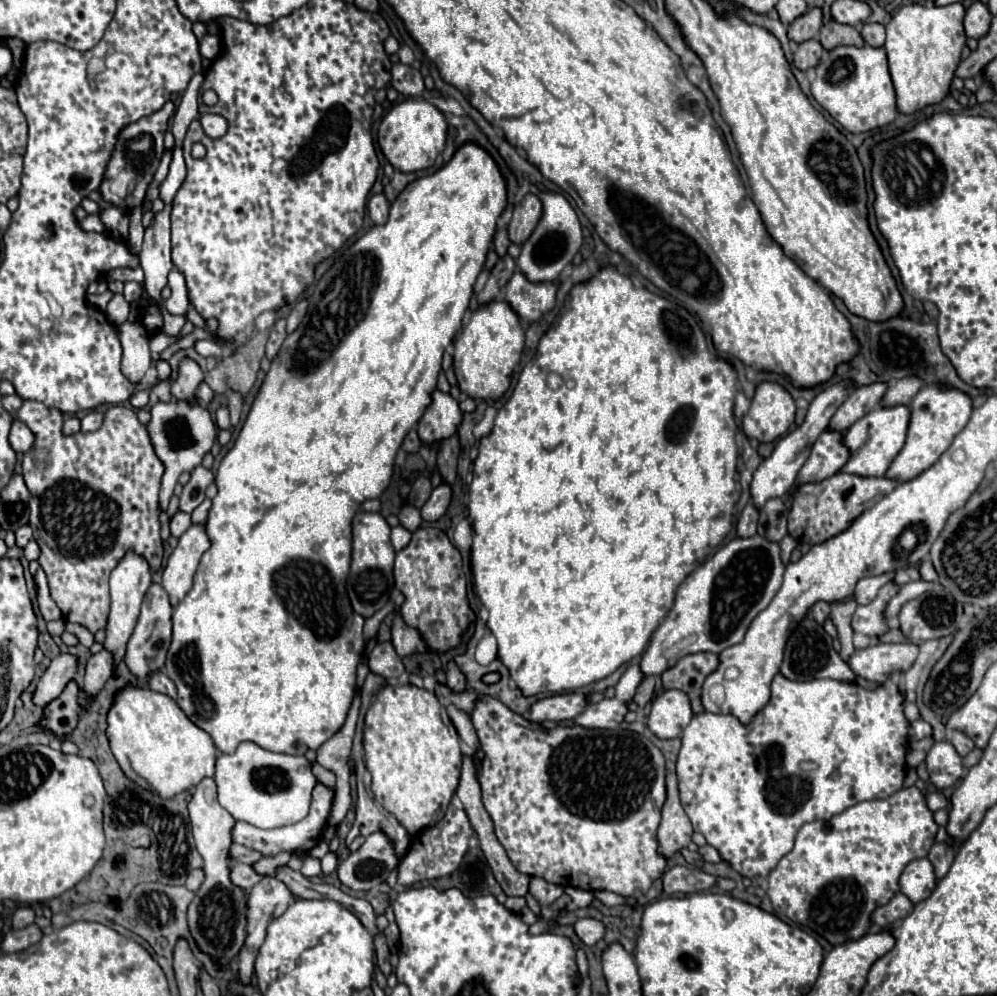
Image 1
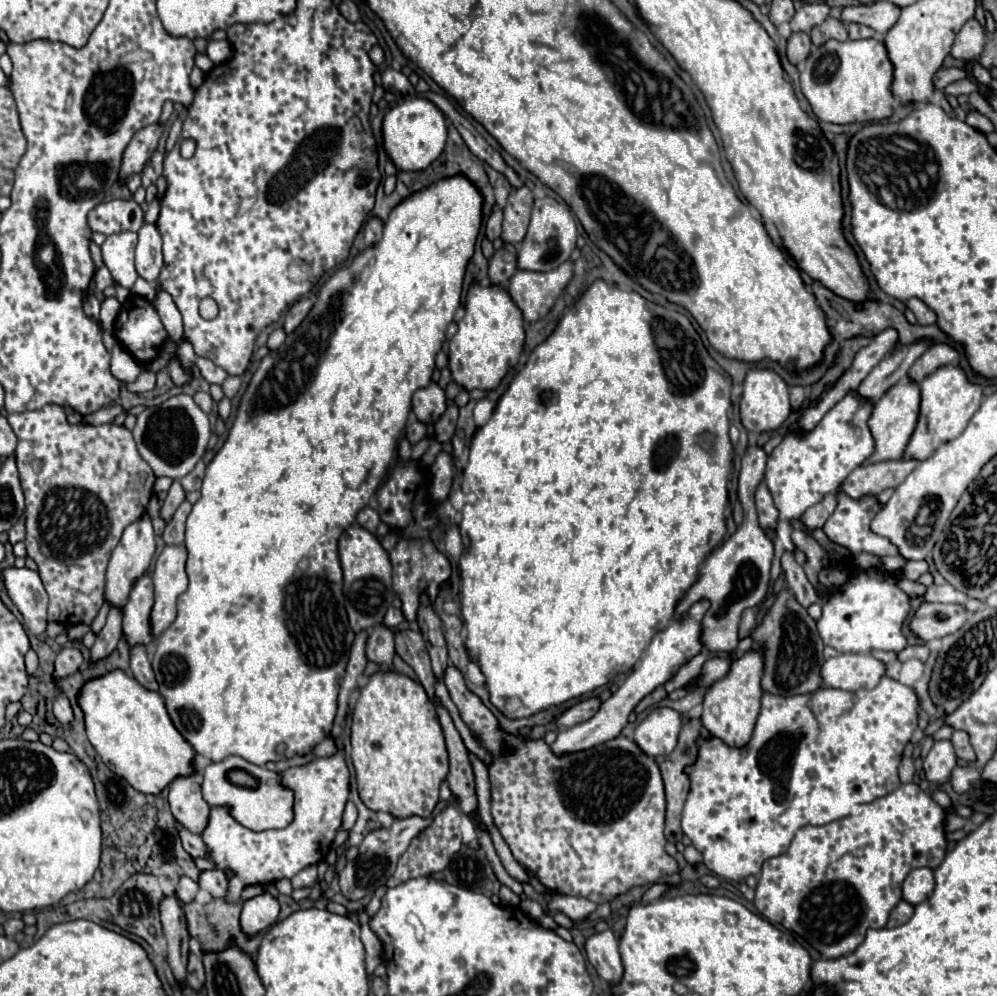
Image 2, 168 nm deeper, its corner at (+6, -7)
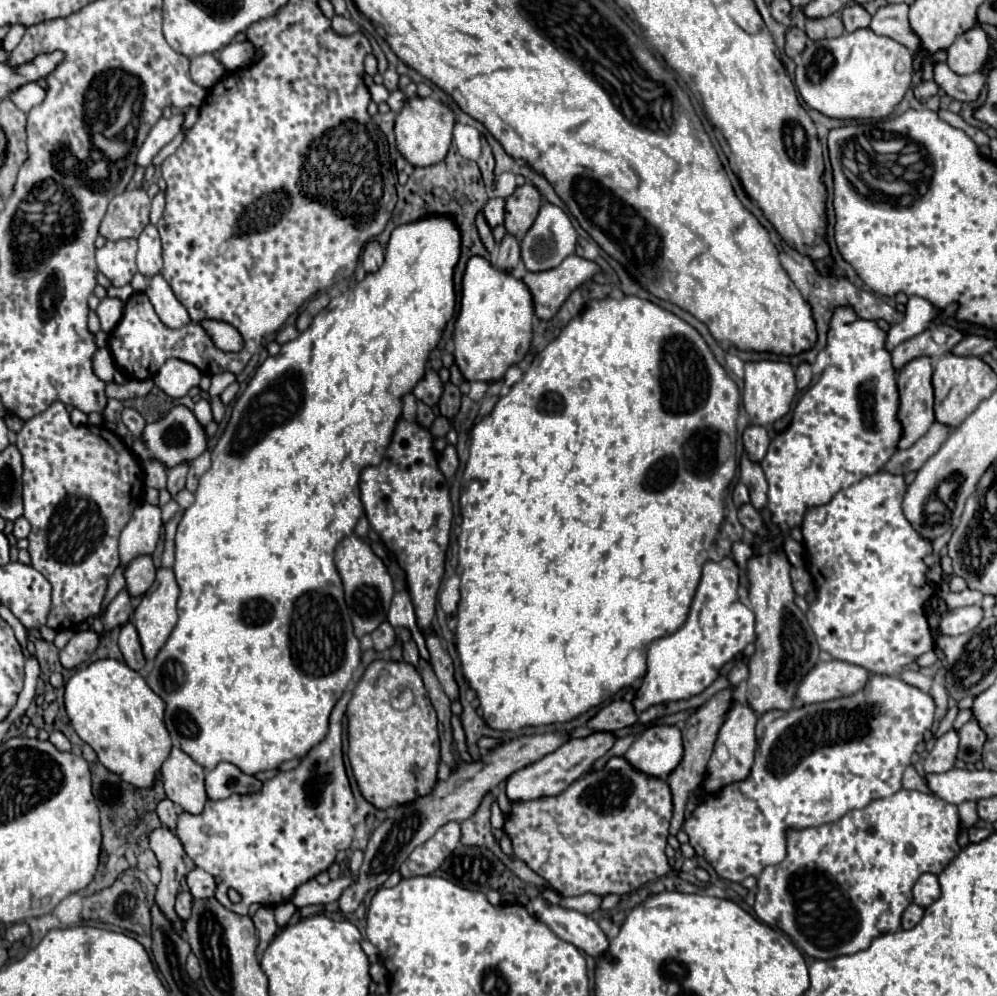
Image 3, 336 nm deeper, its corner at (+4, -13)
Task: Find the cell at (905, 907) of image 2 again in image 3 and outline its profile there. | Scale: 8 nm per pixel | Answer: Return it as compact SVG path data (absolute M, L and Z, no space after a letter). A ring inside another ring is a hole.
M910 904L910 906L904 910L904 914L902 914L902 928L904 928L904 930L914 928L914 926L920 922L922 914L924 914L924 908L920 908L918 904Z

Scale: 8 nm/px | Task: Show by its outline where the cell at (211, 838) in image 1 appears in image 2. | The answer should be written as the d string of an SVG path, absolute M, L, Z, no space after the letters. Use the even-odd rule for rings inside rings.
M192 762L194 772L190 776L178 776L170 782L170 810L178 822L182 822L190 832L200 834L204 830L204 824L208 824L208 812L210 806L202 798L200 792L200 780L202 770L198 762Z

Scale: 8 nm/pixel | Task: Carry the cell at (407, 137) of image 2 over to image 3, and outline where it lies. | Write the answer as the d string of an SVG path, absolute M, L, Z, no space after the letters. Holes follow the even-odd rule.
M410 98L406 100L402 112L396 116L396 146L404 160L408 160L414 168L426 168L442 162L442 158L448 154L448 148L452 144L452 128L454 128L454 112L432 100L432 98Z

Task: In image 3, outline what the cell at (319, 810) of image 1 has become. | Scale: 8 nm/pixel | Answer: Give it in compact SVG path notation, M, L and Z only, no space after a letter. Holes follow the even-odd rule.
M350 690L332 710L328 736L302 758L298 768L264 782L260 794L232 794L226 800L208 800L202 814L178 814L176 834L196 866L220 878L216 900L224 908L244 916L254 902L282 904L300 884L328 870L338 850L350 848L354 834L350 816L356 802L342 756L342 718L348 702ZM228 888L240 892L240 904L228 900Z

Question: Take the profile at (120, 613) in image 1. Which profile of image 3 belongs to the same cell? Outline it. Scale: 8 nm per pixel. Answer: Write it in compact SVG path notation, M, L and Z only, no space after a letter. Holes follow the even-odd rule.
M150 504L138 506L132 520L120 534L120 566L126 568L126 562L130 562L130 558L138 558L138 554L154 554L160 538L160 528L160 508Z

